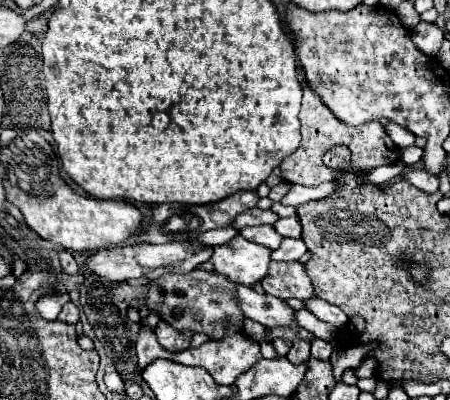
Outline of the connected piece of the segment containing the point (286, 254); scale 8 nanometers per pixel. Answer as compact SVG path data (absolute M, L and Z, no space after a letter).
M284 239L282 245L274 251L274 261L296 261L306 253L302 239Z

